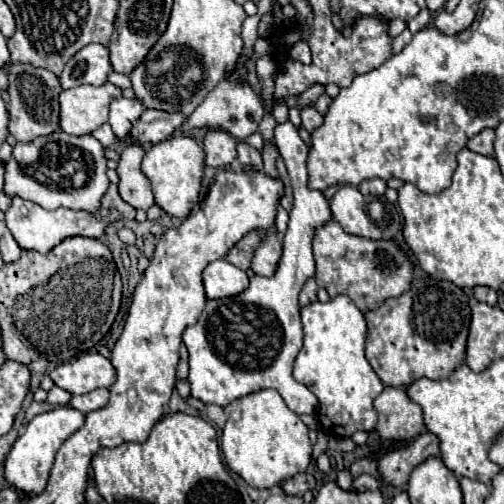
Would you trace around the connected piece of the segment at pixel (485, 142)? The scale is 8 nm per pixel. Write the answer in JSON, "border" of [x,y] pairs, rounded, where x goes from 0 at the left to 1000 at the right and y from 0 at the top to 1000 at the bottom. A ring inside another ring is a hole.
{"border":[[[956,258],[952,266],[944,266],[929,278],[925,294],[944,306],[956,306],[956,310],[980,310],[976,286],[980,286],[980,258]]]}

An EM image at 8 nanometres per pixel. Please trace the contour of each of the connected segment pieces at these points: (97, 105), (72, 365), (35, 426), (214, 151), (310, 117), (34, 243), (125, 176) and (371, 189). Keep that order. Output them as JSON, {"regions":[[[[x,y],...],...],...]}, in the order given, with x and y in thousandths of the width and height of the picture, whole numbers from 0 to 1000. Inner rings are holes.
{"regions":[[[[218,163],[202,171],[151,171],[119,183],[119,230],[115,250],[143,270],[183,266],[198,246],[214,238],[214,210],[226,194],[238,194],[238,175]]],[[[171,698],[155,706],[147,718],[131,718],[111,726],[99,738],[107,762],[143,786],[175,782],[190,770],[218,770],[226,762],[226,730],[214,710],[194,698]]],[[[119,806],[119,810],[107,810],[99,817],[67,825],[52,841],[48,857],[32,869],[32,877],[24,881],[24,889],[12,905],[12,917],[8,917],[8,952],[12,952],[12,960],[48,976],[48,980],[56,980],[56,984],[87,976],[87,964],[95,956],[95,944],[99,944],[99,933],[103,933],[115,889],[163,841],[167,841],[167,821],[151,817],[139,806]]],[[[421,254],[405,266],[401,294],[409,306],[409,329],[444,333],[468,313],[468,278],[433,254]]],[[[603,210],[595,214],[595,230],[599,230],[599,250],[619,262],[627,250],[639,246],[639,230],[631,226],[631,218],[623,210]]],[[[36,389],[24,393],[24,409],[12,417],[12,448],[48,496],[71,496],[71,500],[99,500],[111,484],[119,484],[127,472],[139,468],[175,468],[175,472],[198,472],[210,440],[198,429],[183,429],[175,421],[151,421],[139,413],[115,413],[115,417],[87,417],[83,409],[40,397]]],[[[254,286],[234,317],[234,381],[246,401],[266,413],[294,417],[306,405],[306,389],[294,365],[294,353],[278,337],[286,294],[274,286]]],[[[738,353],[738,357],[722,357],[710,373],[714,373],[714,381],[718,381],[722,389],[758,389],[770,369],[766,369],[766,357],[758,357],[758,353]]]]}

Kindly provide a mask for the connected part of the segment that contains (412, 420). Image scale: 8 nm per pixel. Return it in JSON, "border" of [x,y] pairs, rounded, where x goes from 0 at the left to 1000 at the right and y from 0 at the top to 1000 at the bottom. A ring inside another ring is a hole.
{"border":[[[766,766],[762,778],[742,794],[742,813],[750,817],[742,857],[762,873],[813,877],[845,853],[837,810],[810,794],[802,770]]]}

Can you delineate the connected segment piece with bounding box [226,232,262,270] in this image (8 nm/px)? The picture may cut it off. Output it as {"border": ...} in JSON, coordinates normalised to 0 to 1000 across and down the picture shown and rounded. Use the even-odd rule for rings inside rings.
{"border":[[[496,460],[492,468],[484,468],[484,472],[452,500],[448,516],[452,516],[456,524],[464,524],[468,532],[476,532],[476,536],[492,536],[492,532],[496,532],[496,516],[500,516],[504,496],[512,492],[516,476],[520,476],[520,468],[516,468],[512,460]]]}

